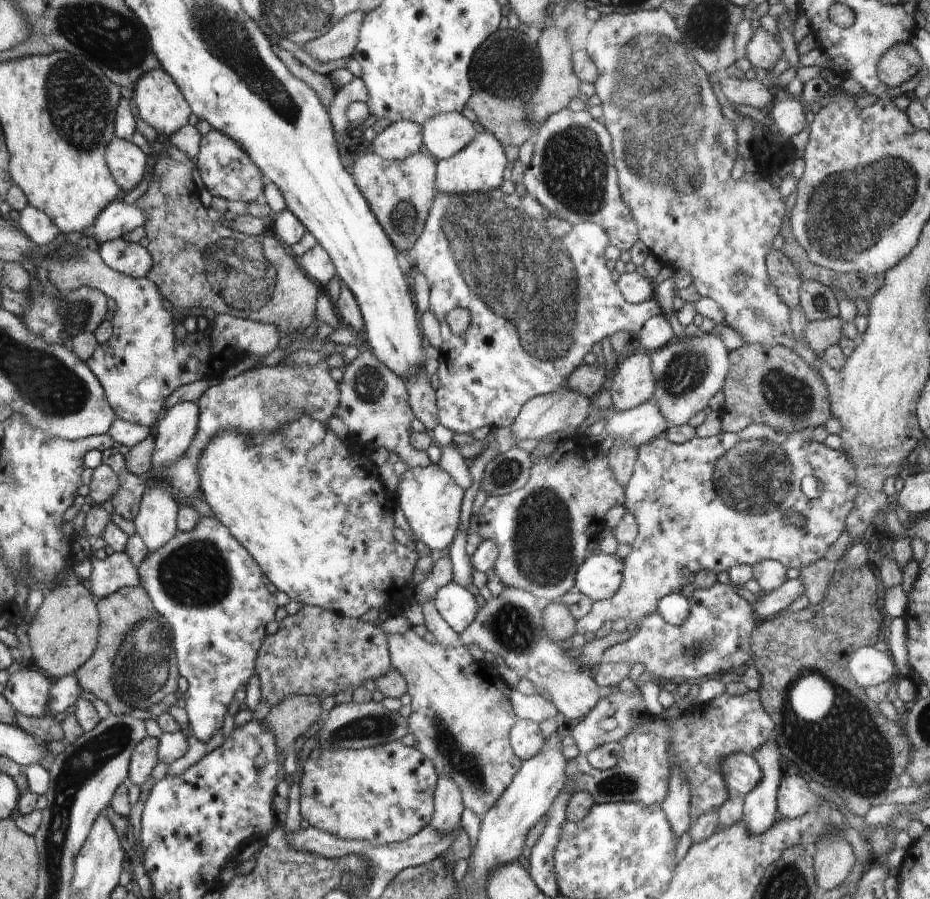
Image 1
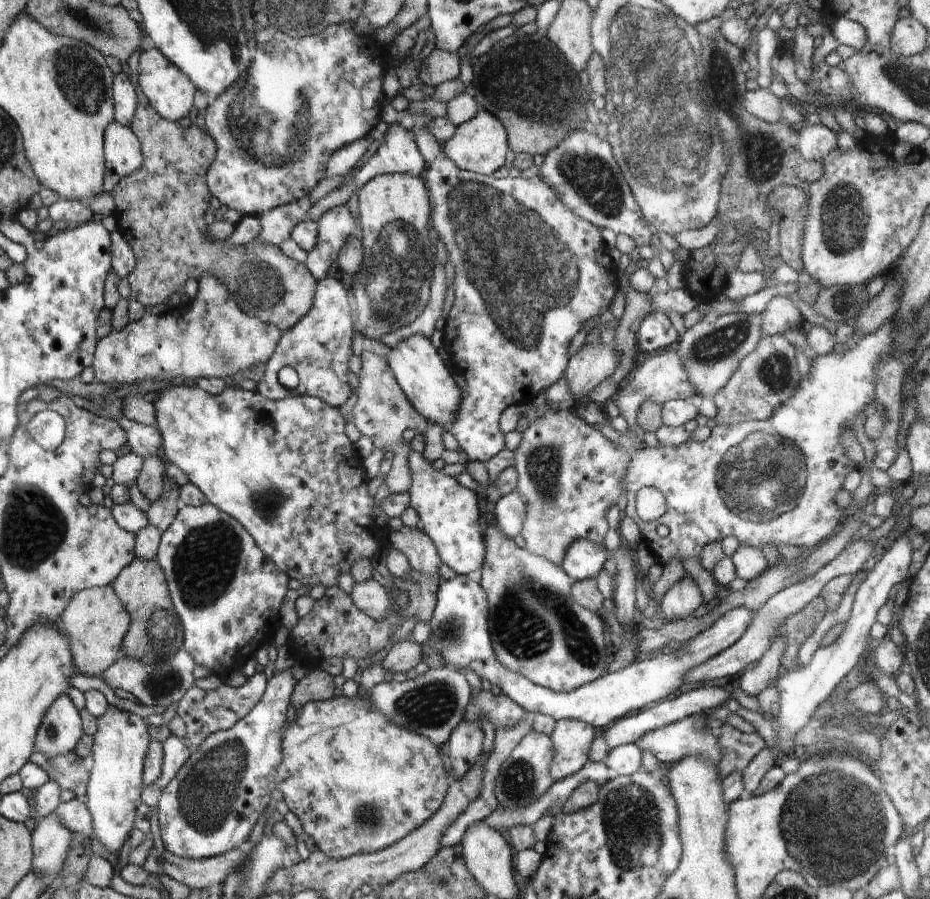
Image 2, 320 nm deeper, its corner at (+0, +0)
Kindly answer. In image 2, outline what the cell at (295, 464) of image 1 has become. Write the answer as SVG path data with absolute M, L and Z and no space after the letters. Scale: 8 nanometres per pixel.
M182 383L174 384L172 387L156 392L153 401L156 409L156 427L161 432L163 438L162 456L167 463L176 464L182 472L188 476L190 483L195 484L207 498L207 502L217 506L221 511L225 511L232 518L238 519L242 526L253 535L257 545L265 551L265 555L274 562L274 564L285 572L294 584L304 586L316 586L323 584L332 587L336 584L336 578L340 572L349 572L352 560L366 559L370 560L376 552L388 552L393 546L391 544L391 533L388 527L388 520L395 516L401 516L403 510L409 506L409 490L403 493L392 494L383 500L382 515L385 522L382 530L376 530L376 520L372 516L374 512L374 500L368 492L368 478L364 474L364 462L362 456L358 454L356 446L348 440L344 432L344 420L338 412L338 407L330 406L329 403L322 402L322 399L311 396L297 396L280 399L277 401L264 398L258 391L249 391L246 389L233 388L227 385L221 394L212 395L199 387L186 386Z

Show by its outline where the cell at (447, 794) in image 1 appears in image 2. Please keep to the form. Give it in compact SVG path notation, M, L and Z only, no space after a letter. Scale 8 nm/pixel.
M466 719L454 728L444 747L454 769L455 777L452 776L452 780L462 778L475 765L484 748L483 738L484 733L478 722Z

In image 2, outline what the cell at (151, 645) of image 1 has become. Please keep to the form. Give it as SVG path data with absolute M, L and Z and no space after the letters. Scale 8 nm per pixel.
M136 557L120 570L112 588L122 606L132 615L132 624L123 642L125 656L150 663L154 659L166 661L176 653L182 646L183 628L178 613L174 610L168 579L163 568L155 560L147 561Z

